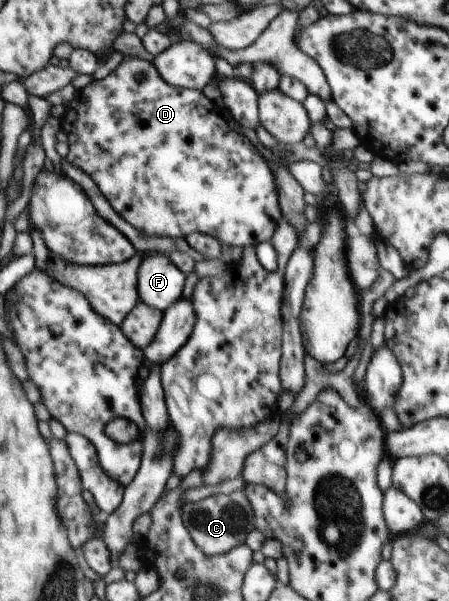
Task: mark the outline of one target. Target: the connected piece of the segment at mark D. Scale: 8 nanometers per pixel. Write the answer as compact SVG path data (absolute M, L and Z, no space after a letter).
M126 55L122 63L107 77L93 80L81 89L74 99L66 103L61 120L62 131L66 133L69 143L69 153L64 159L91 177L98 189L102 191L102 195L108 199L112 209L134 229L142 231L142 234L146 234L148 237L152 235L185 238L193 233L201 233L212 235L221 244L241 248L256 247L263 241L271 241L278 221L281 219L281 207L276 177L274 177L272 169L268 167L265 158L246 136L230 127L226 114L214 101L208 99L202 91L180 89L166 83L160 77L153 61Z

